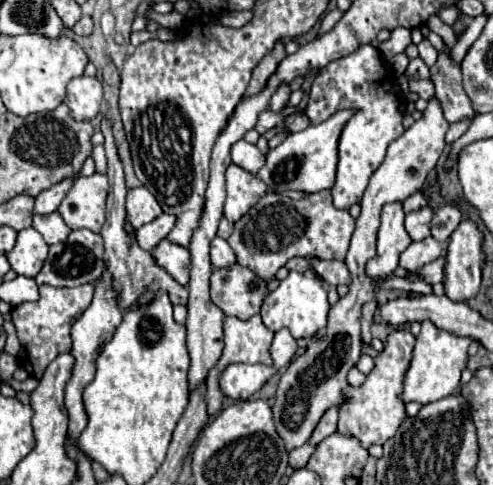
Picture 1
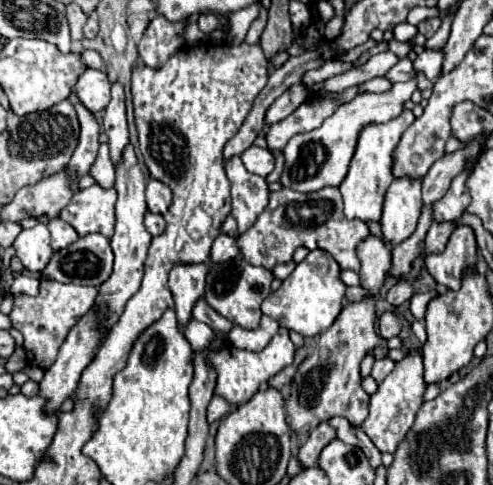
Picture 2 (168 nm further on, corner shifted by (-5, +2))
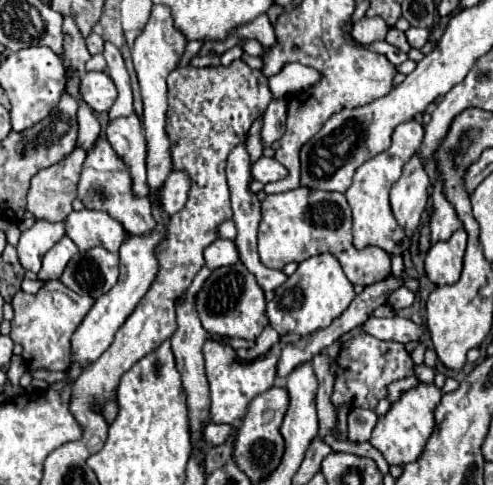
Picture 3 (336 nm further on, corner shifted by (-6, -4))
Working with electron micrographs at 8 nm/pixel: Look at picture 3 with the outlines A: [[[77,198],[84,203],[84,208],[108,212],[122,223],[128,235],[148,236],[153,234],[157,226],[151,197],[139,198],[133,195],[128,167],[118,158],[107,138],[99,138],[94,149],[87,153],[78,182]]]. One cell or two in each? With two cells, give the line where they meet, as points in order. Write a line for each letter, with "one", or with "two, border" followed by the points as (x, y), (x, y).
A: one

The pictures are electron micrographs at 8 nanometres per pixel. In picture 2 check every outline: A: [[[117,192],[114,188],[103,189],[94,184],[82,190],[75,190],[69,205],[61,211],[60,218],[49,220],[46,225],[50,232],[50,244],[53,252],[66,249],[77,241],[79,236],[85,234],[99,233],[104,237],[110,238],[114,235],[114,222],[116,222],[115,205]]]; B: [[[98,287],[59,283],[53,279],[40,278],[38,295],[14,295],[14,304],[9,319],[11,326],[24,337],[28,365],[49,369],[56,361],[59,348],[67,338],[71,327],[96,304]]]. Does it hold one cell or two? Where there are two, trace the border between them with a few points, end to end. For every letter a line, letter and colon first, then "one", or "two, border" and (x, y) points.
A: two, border (60, 218), (70, 226), (79, 235)
B: one

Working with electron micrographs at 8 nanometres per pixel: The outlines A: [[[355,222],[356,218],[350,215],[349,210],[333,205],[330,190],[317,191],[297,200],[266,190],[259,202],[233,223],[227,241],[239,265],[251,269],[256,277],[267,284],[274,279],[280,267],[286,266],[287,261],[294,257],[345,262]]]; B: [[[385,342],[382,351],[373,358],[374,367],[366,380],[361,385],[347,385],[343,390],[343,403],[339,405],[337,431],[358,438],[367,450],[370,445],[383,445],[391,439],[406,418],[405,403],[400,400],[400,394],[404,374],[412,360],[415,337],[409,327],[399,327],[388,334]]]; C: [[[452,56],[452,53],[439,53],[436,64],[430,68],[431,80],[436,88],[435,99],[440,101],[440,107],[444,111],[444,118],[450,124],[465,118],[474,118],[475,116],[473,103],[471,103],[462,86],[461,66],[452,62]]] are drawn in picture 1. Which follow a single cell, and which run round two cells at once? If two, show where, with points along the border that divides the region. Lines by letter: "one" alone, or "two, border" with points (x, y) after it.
A: one
B: one
C: one

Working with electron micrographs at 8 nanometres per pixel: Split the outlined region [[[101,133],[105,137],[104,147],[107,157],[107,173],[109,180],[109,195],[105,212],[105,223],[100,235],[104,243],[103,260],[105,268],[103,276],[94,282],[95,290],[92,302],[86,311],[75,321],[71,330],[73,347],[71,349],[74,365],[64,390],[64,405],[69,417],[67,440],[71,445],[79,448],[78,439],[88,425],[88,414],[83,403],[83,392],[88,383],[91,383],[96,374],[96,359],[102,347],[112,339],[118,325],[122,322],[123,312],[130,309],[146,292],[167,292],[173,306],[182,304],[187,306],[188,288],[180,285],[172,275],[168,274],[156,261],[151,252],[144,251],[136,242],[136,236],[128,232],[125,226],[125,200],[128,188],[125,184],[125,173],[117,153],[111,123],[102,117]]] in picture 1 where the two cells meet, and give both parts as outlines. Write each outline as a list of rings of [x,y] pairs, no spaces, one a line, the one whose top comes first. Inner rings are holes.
[[[104,117],[101,120],[100,130],[105,137],[104,147],[108,163],[105,175],[109,180],[109,195],[107,197],[105,223],[99,234],[105,247],[103,256],[104,272],[110,277],[112,289],[118,295],[118,307],[125,312],[125,310],[136,304],[136,301],[146,292],[155,292],[156,295],[159,292],[167,292],[173,306],[176,306],[176,304],[187,306],[189,297],[187,286],[180,285],[176,279],[172,278],[172,275],[168,274],[168,271],[160,267],[154,260],[152,253],[140,248],[134,233],[128,232],[125,228],[125,200],[129,189],[125,184],[125,173],[111,133],[111,123]]]
[[[103,272],[103,276],[93,284],[95,286],[92,302],[86,311],[75,321],[71,330],[73,347],[71,349],[74,365],[64,390],[64,405],[69,417],[67,440],[71,445],[79,448],[78,439],[88,425],[88,414],[83,403],[83,392],[96,374],[96,359],[102,347],[112,339],[118,325],[122,322],[123,311],[119,309],[116,291],[112,289],[110,277]]]

